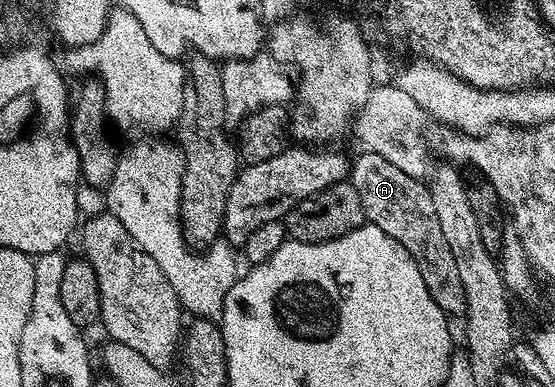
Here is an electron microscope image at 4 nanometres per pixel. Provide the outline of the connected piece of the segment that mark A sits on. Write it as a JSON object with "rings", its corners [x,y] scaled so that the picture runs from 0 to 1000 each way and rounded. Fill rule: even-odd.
{"rings":[[[650,390],[645,398],[643,408],[640,403],[634,408],[627,465],[640,483],[640,494],[647,494],[647,525],[654,525],[659,574],[697,597],[697,607],[705,607],[705,618],[712,618],[721,633],[733,638],[733,649],[748,667],[760,705],[778,711],[786,695],[795,695],[800,685],[804,693],[802,620],[791,597],[791,566],[784,566],[784,525],[777,525],[777,504],[768,470],[719,442],[719,432],[697,421],[690,411],[690,401],[676,401],[663,390]]]}

